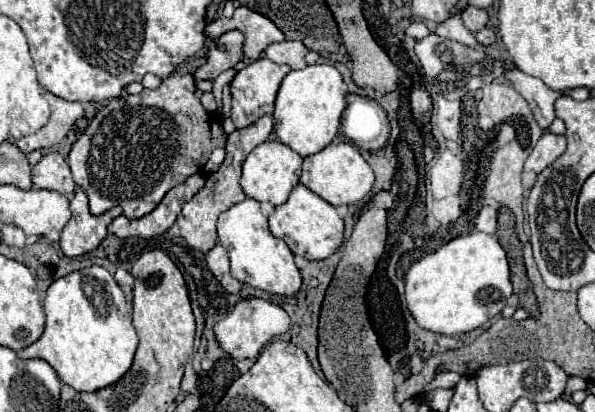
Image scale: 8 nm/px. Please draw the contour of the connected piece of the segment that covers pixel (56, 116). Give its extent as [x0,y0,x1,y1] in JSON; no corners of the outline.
[16,90,84,154]

